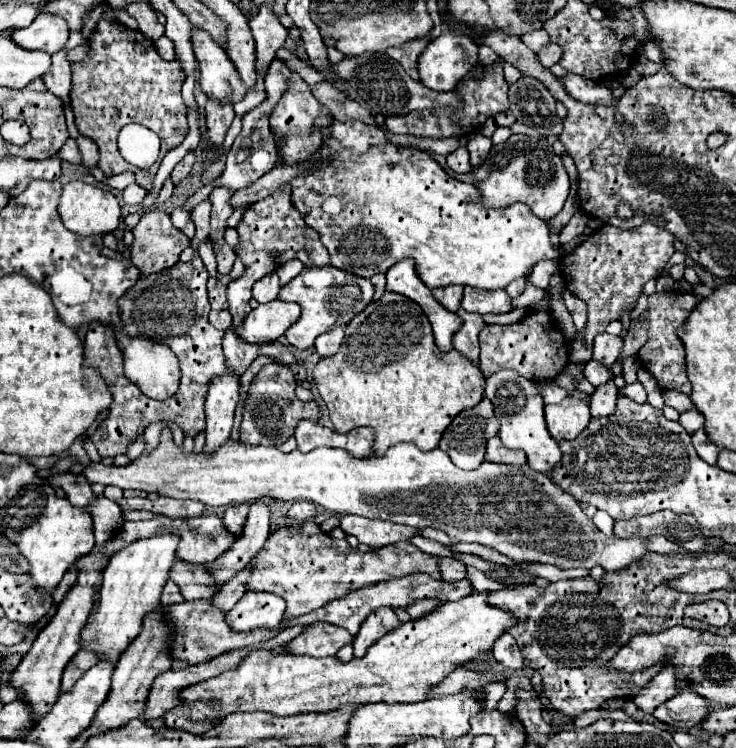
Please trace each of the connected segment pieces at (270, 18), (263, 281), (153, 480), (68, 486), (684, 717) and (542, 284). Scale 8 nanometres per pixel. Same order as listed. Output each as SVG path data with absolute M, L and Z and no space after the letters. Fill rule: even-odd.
M265 5L259 7L259 13L249 21L249 27L257 43L257 67L267 67L275 59L275 51L283 47L287 39L287 29Z
M269 273L265 277L261 277L255 285L253 285L253 297L259 301L259 303L265 303L265 301L271 301L279 295L279 289L281 289L281 283L279 283L279 277L277 273Z
M165 427L161 431L161 441L151 453L141 453L137 459L129 461L127 465L115 467L115 465L103 465L101 461L89 461L89 465L83 467L81 473L89 483L103 483L103 485L115 485L121 489L141 489L147 493L157 493L165 497L175 499L195 499L205 505L223 507L233 503L253 503L261 497L273 497L279 501L313 501L315 505L321 505L323 509L335 511L335 513L353 513L369 519L383 519L393 523L403 523L415 529L433 527L445 531L449 537L467 541L467 543L479 543L485 547L491 547L499 551L501 555L519 561L519 563L549 563L561 569L593 569L595 565L603 567L605 571L619 573L627 569L633 563L643 561L643 557L649 553L649 537L645 535L629 535L625 539L619 539L615 535L601 533L595 523L581 511L579 503L559 489L551 481L549 475L537 473L531 467L511 467L511 465L497 465L483 461L473 471L459 469L451 457L437 449L421 451L417 445L411 443L399 443L387 449L383 457L351 457L345 449L335 447L319 447L309 453L303 453L299 449L291 453L283 453L279 447L265 447L265 445L247 445L243 441L227 439L215 453L185 453L183 447L175 445L171 429Z
M65 473L65 475L53 475L47 479L47 483L51 487L61 487L65 491L67 501L77 507L77 509L87 509L91 505L91 501L95 499L95 493L91 491L91 485L81 479L79 475L73 473Z
M681 689L675 697L665 701L663 705L659 705L653 711L653 717L667 725L673 725L675 729L687 731L695 723L705 719L707 707L709 707L707 699L703 699L697 693L691 693L687 689Z
M541 260L533 267L533 271L529 275L529 283L545 291L549 287L549 279L551 279L553 271L556 270L557 262L555 260Z

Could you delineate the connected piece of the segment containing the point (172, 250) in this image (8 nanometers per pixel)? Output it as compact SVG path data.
M153 207L151 211L145 211L133 229L133 245L131 245L131 263L141 271L141 275L159 273L179 261L179 255L185 247L191 245L191 239L181 233L173 223L169 213L165 213L159 207Z

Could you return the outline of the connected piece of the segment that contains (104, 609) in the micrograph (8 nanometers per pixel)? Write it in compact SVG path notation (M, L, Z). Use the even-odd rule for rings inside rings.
M155 535L149 539L131 541L125 549L111 555L105 571L103 571L103 587L99 611L95 617L83 627L81 641L83 647L93 651L99 659L117 661L119 655L127 649L129 641L141 631L143 617L157 609L159 597L165 581L169 579L171 563L175 561L175 549L179 545L179 535Z

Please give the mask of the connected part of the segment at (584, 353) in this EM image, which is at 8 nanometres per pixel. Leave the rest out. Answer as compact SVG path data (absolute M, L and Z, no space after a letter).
M577 339L575 343L571 343L571 361L573 363L587 363L591 359L591 349L585 347L583 339Z

